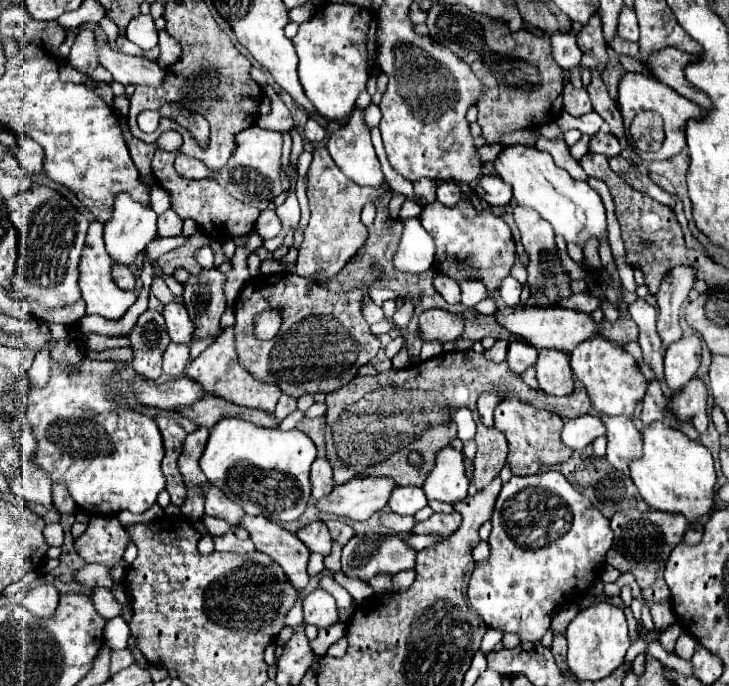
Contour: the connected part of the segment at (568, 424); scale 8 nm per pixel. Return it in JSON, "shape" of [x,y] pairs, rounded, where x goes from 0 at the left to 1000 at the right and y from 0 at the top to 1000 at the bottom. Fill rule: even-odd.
{"shape":[[[797,605],[778,611],[772,622],[772,646],[789,657],[802,655],[824,634],[830,634],[830,620],[824,620],[822,605]]]}

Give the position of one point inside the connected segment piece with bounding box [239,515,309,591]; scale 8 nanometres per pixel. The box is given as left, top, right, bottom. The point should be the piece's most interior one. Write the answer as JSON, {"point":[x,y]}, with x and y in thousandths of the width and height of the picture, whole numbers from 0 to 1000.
{"point":[385,794]}

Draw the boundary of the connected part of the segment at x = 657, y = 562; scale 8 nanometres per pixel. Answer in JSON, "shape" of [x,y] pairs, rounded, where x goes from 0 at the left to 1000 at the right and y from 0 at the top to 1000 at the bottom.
{"shape":[[[857,742],[841,751],[838,771],[844,777],[844,792],[833,806],[833,821],[849,829],[852,835],[866,835],[877,850],[888,882],[898,876],[918,876],[918,859],[909,844],[909,829],[915,821],[918,806],[937,789],[937,777],[942,771],[942,757],[937,751],[923,751],[912,745],[877,745],[877,742]]]}

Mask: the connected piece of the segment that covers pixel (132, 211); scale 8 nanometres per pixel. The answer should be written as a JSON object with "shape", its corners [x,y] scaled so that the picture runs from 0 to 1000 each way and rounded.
{"shape":[[[166,281],[158,290],[158,308],[144,328],[144,363],[155,383],[180,386],[188,372],[215,343],[215,313],[199,299]]]}

